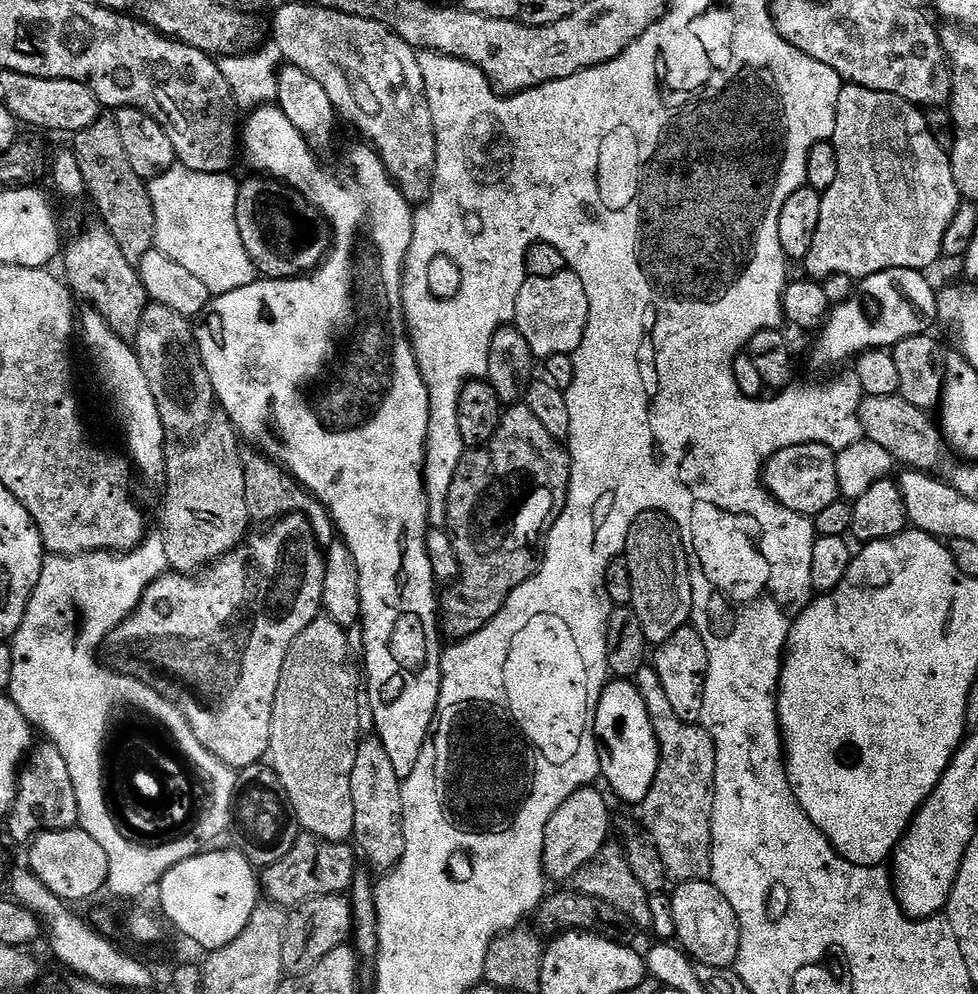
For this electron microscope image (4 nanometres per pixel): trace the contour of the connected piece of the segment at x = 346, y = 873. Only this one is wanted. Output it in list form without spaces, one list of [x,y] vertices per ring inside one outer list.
[[[297,835],[286,858],[278,858],[262,872],[262,892],[273,904],[285,910],[294,910],[313,896],[339,896],[347,893],[358,874],[358,856],[351,843],[330,842],[317,836]]]

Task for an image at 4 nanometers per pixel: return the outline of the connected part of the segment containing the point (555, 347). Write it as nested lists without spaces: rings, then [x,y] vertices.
[[[571,270],[559,272],[550,278],[528,276],[525,281],[514,293],[514,327],[520,331],[522,338],[526,338],[526,342],[530,342],[533,357],[543,358],[554,354],[572,356],[582,342],[588,321],[588,299],[582,282]]]

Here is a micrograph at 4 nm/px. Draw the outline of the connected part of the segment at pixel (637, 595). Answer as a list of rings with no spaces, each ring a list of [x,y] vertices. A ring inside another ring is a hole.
[[[644,512],[630,526],[626,534],[626,546],[622,559],[627,562],[632,583],[632,603],[630,607],[638,614],[642,622],[642,634],[646,634],[649,645],[655,646],[666,642],[670,634],[685,627],[692,619],[692,579],[690,578],[690,557],[684,549],[680,532],[670,517],[663,512]]]

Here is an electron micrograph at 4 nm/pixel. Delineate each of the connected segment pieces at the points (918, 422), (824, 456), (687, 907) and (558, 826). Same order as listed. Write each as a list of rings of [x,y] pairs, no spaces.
[[[898,394],[886,398],[864,396],[860,402],[860,421],[864,436],[878,442],[878,446],[883,446],[897,465],[904,464],[900,466],[931,473],[936,470],[932,468],[939,466],[944,452],[946,456],[946,445],[937,421],[928,416],[931,415],[925,409],[910,406],[910,402],[906,402]]]
[[[803,444],[786,446],[768,459],[762,473],[763,487],[786,510],[815,518],[826,506],[841,499],[838,490],[836,452],[826,444]]]
[[[711,879],[686,880],[675,885],[676,889],[670,892],[672,897],[672,913],[674,914],[674,926],[676,927],[676,940],[679,947],[691,957],[696,964],[706,966],[718,966],[719,968],[731,968],[738,958],[738,946],[740,945],[740,927],[738,918],[734,914],[734,906],[726,902],[726,898],[717,890]]]
[[[599,787],[579,788],[558,810],[554,810],[554,818],[546,822],[546,834],[542,846],[542,866],[545,877],[552,880],[571,881],[589,862],[609,843],[608,827],[612,824],[612,816],[608,813],[609,797],[599,792]]]

